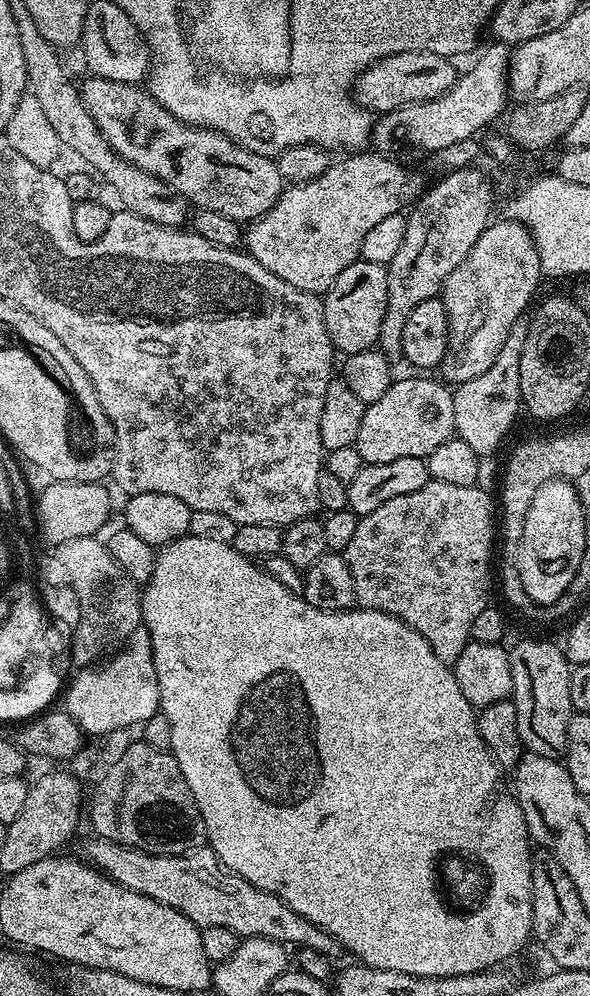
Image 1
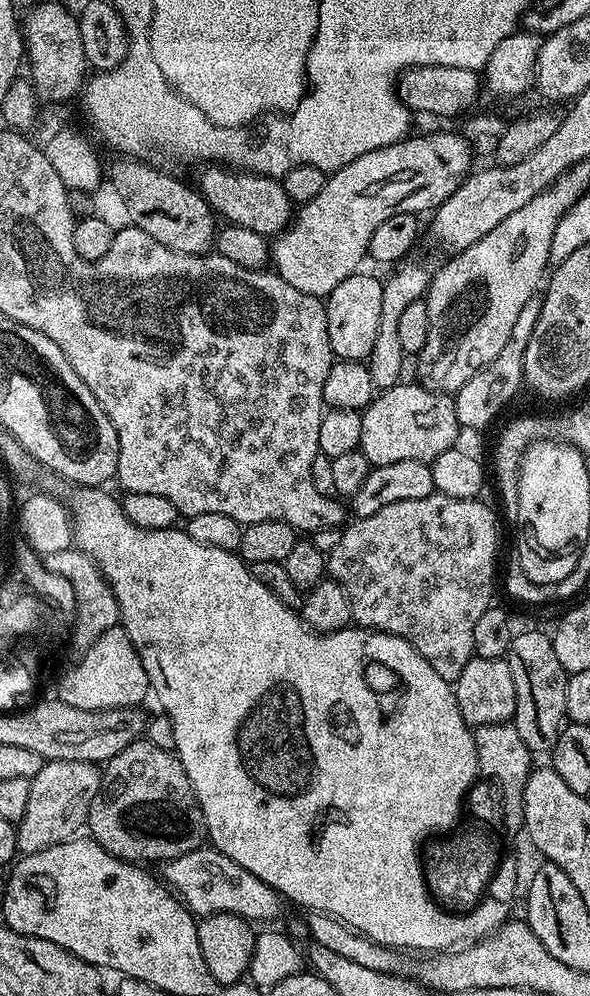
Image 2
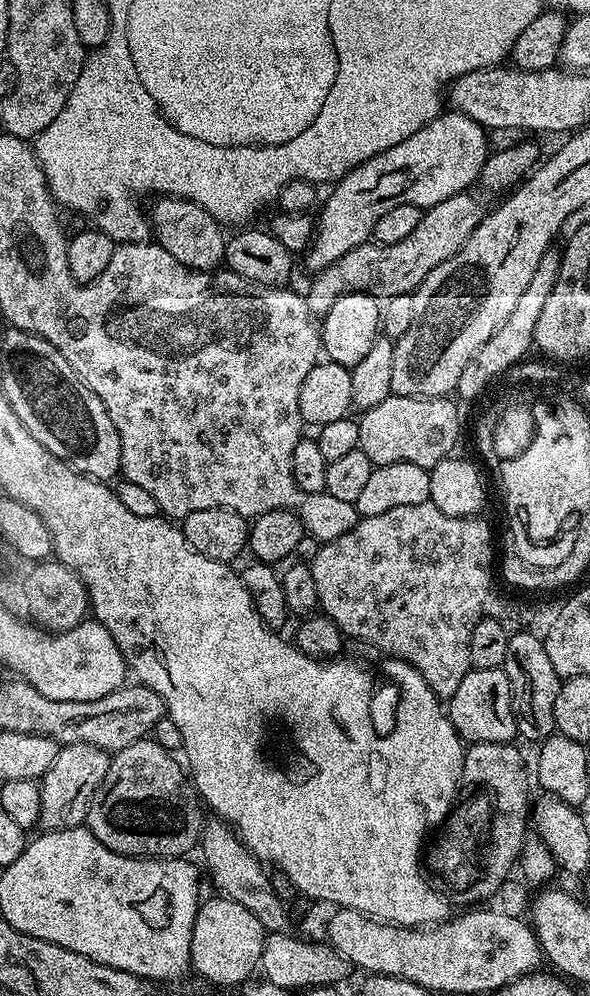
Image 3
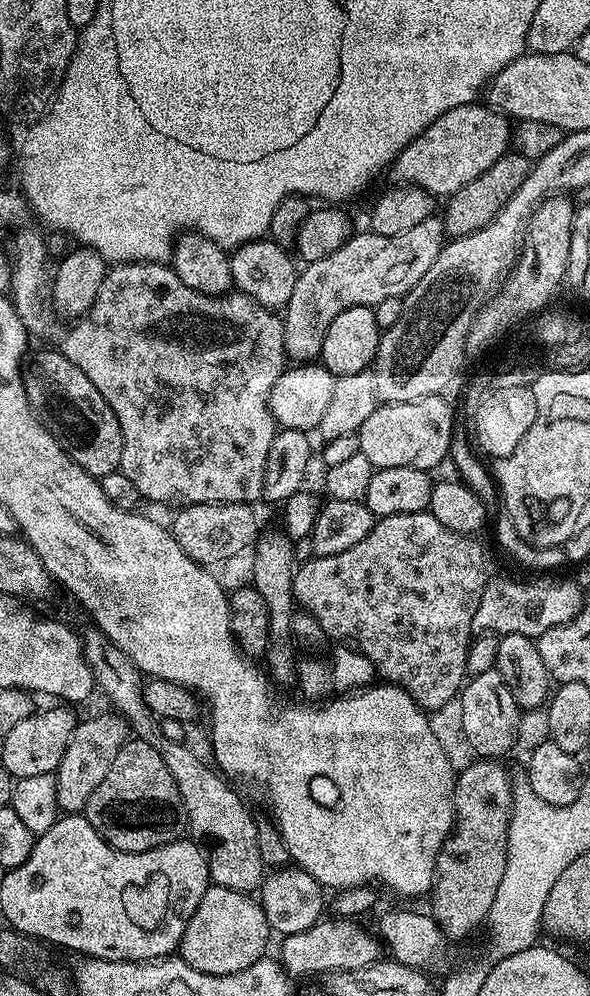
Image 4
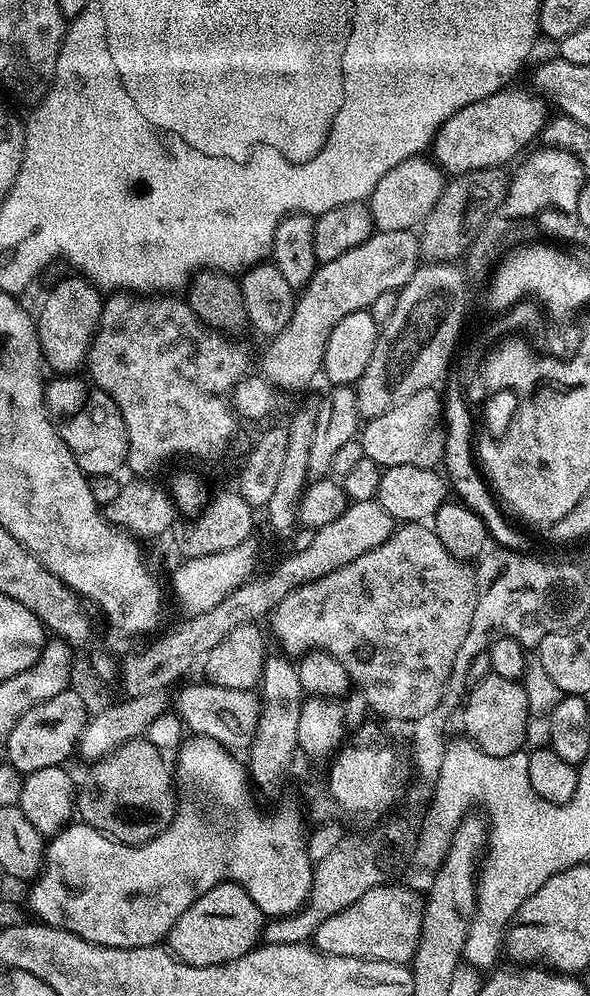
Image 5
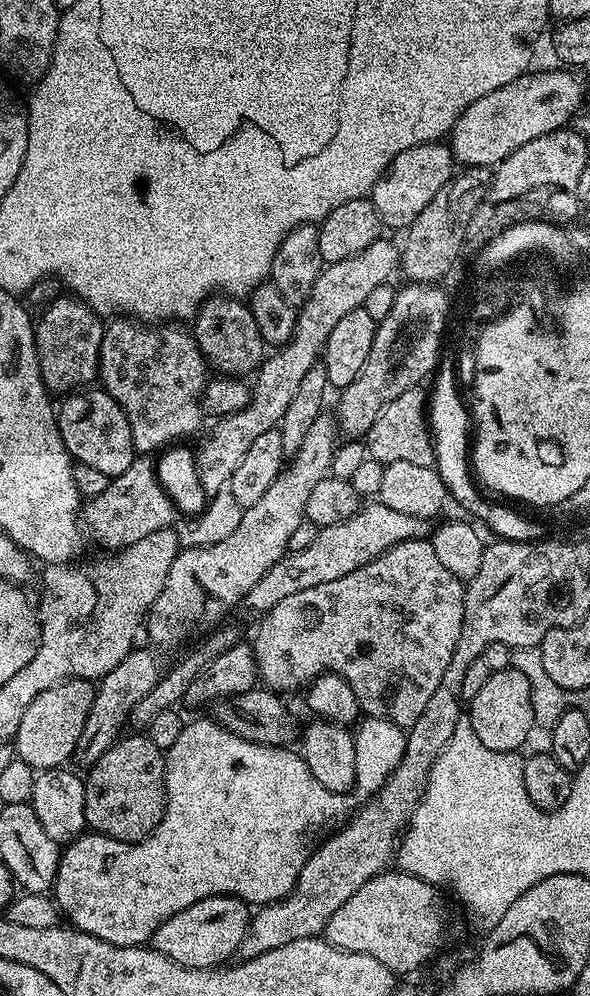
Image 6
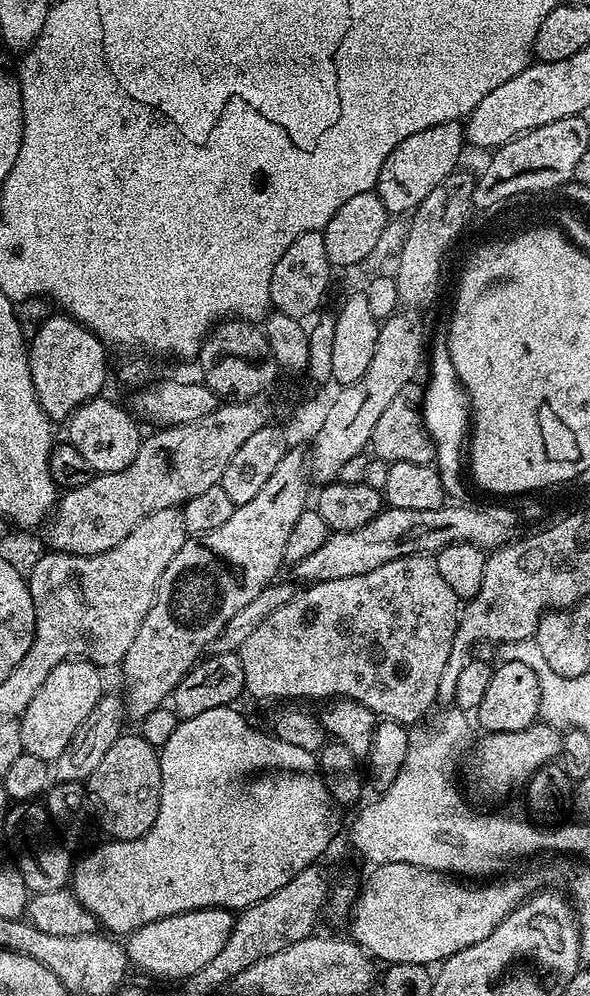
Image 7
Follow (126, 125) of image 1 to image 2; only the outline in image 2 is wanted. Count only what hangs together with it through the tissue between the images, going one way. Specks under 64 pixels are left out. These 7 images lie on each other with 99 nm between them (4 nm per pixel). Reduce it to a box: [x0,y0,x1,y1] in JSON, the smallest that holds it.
[198,162,294,238]

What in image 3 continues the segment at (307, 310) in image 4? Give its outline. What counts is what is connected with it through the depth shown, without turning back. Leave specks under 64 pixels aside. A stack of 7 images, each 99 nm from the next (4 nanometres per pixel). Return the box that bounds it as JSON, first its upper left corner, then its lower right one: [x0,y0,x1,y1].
[306,191,486,318]

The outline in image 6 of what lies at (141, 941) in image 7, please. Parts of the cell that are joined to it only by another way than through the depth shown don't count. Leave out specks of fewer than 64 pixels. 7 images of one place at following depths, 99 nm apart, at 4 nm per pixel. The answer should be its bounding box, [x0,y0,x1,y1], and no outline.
[150,896,249,968]

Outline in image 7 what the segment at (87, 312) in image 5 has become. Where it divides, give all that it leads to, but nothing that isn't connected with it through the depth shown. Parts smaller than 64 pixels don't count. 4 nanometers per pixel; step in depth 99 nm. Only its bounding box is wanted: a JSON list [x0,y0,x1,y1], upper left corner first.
[28,314,108,422]

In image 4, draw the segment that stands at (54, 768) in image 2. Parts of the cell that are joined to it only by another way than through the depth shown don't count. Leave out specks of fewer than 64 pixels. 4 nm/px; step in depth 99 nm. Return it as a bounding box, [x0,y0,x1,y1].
[55,714,130,814]

